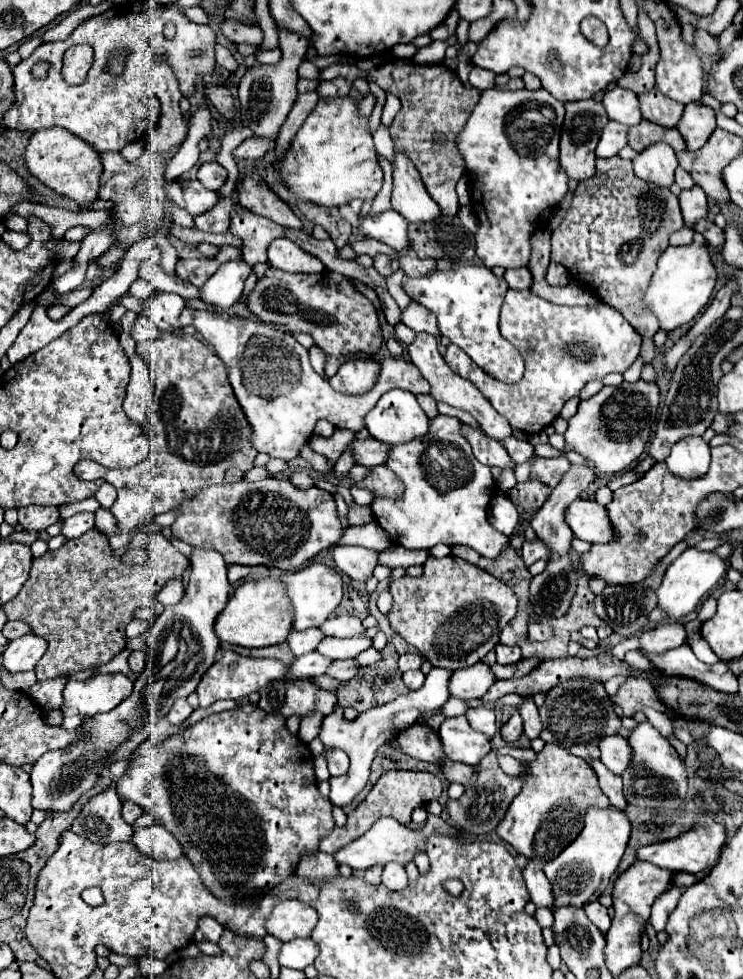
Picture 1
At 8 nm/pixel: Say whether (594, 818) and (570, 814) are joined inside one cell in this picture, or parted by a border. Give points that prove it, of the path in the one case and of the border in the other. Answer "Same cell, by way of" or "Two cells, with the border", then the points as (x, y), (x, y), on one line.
Two cells, with the border (541, 865), (556, 859), (577, 838), (577, 835), (580, 835), (584, 827), (585, 813), (589, 807), (599, 806), (605, 808), (610, 806)

